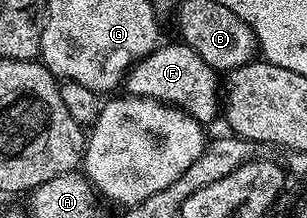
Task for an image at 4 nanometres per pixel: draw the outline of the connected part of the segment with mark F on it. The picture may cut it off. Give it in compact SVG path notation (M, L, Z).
M161 43L150 55L136 62L128 70L127 92L133 97L149 97L174 105L201 123L219 118L222 113L222 81L217 70L212 69L210 63L198 55L198 51L183 43L175 44Z

